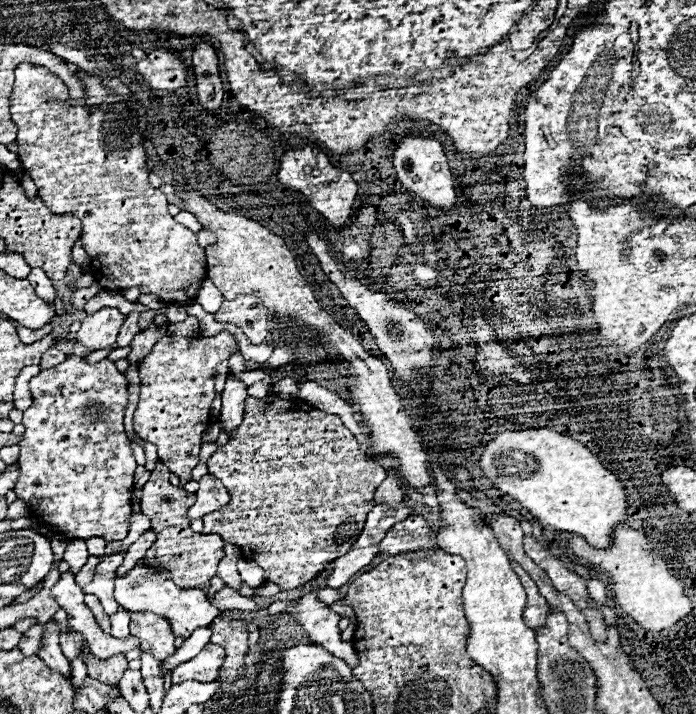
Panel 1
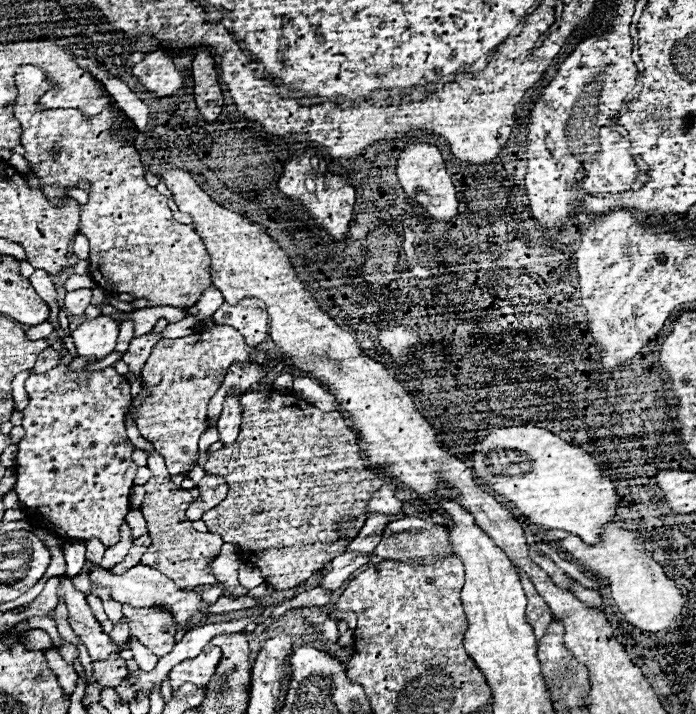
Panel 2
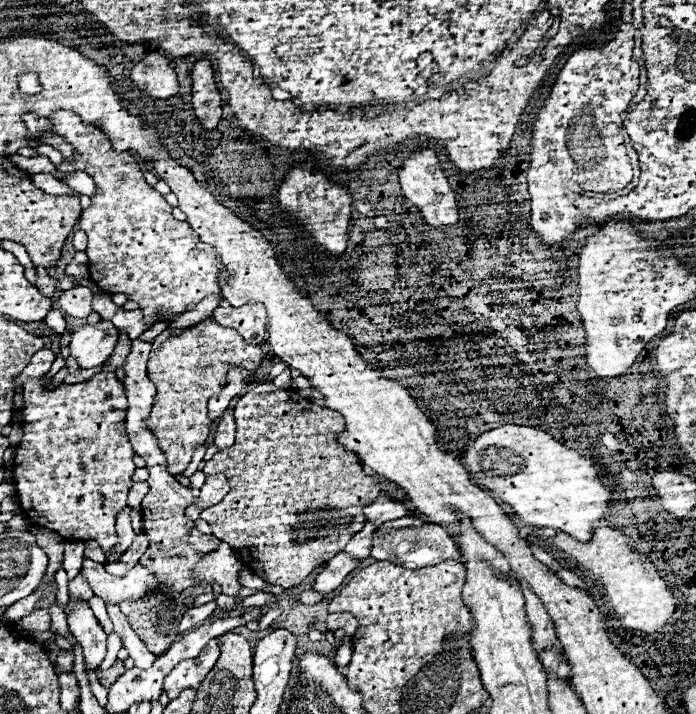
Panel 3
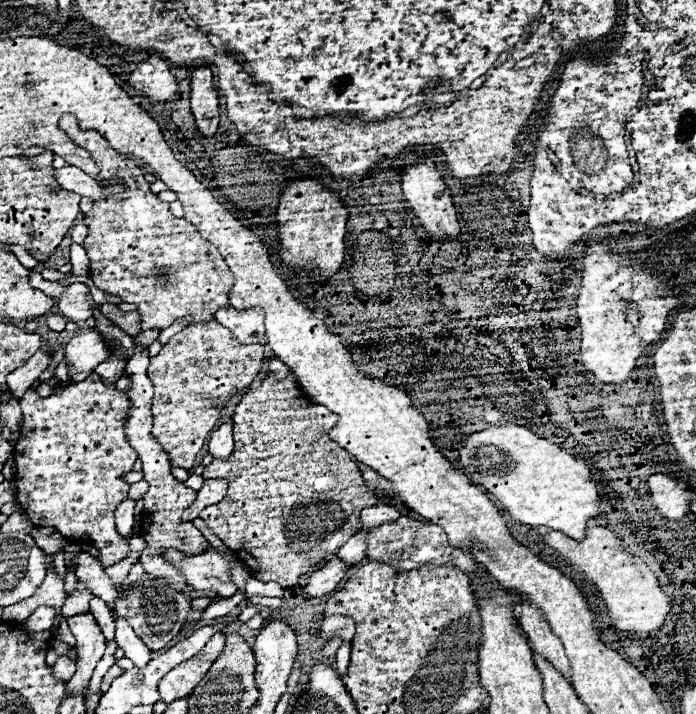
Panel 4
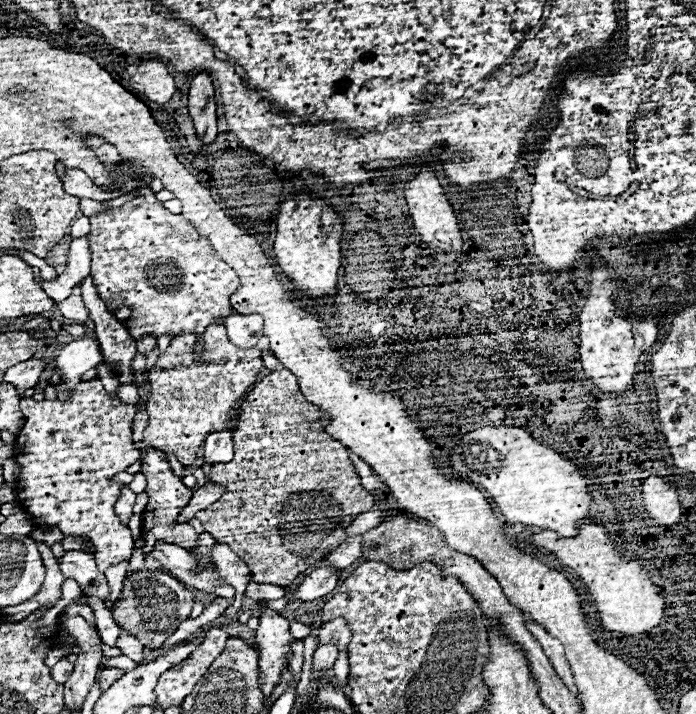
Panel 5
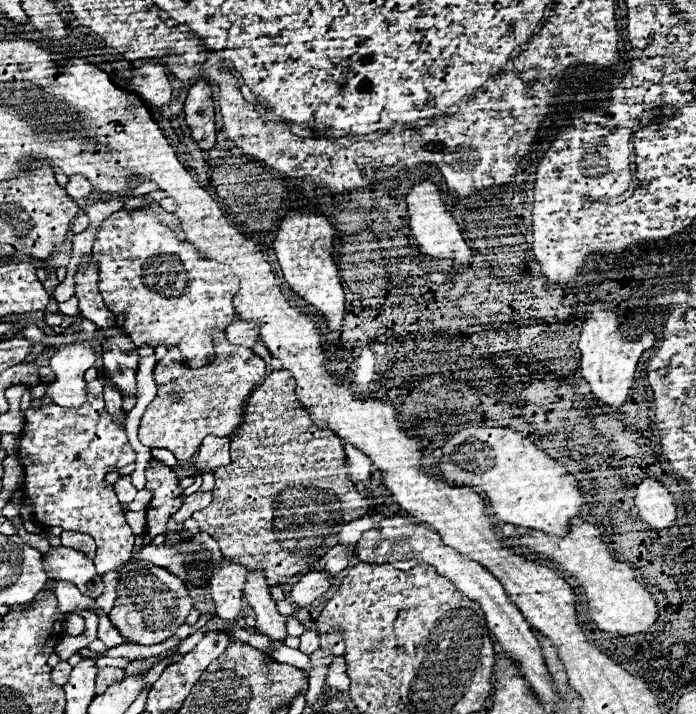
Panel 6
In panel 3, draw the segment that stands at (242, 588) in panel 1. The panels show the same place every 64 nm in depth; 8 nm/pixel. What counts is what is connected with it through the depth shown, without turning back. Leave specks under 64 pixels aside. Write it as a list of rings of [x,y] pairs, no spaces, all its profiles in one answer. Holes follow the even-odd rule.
[[[220,544],[218,550],[206,554],[198,566],[196,566],[196,586],[208,586],[210,580],[220,584],[222,594],[238,596],[240,584],[238,584],[238,570],[240,560],[234,548],[230,544]]]

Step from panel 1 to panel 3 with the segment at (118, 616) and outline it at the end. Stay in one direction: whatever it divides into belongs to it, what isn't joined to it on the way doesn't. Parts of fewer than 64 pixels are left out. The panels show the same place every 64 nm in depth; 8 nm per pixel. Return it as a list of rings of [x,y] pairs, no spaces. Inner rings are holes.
[[[112,632],[112,634],[108,636],[108,654],[106,654],[108,658],[100,664],[100,670],[110,668],[110,666],[118,660],[116,656],[118,656],[118,650],[120,650],[120,648],[122,648],[122,638],[120,638],[116,632]]]

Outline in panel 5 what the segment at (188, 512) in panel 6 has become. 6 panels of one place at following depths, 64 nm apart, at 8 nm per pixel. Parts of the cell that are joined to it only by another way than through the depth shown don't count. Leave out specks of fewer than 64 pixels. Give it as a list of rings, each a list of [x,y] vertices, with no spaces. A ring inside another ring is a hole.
[[[208,482],[208,484],[204,484],[202,488],[198,488],[198,490],[194,492],[190,504],[182,510],[177,521],[184,523],[193,518],[198,510],[210,506],[210,504],[214,502],[214,498],[220,498],[220,496],[222,496],[222,490],[224,490],[224,488],[222,488],[220,484],[216,484],[216,482]]]

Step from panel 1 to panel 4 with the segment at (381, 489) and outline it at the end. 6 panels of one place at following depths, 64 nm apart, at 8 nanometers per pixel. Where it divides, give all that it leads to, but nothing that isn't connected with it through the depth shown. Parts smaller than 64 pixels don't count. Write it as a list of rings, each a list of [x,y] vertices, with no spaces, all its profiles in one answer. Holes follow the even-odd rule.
[[[378,502],[376,506],[360,512],[360,518],[362,518],[362,528],[364,530],[372,530],[372,528],[378,528],[386,522],[394,522],[398,520],[400,516],[404,514],[404,510],[392,506],[392,504],[386,504],[386,502]]]

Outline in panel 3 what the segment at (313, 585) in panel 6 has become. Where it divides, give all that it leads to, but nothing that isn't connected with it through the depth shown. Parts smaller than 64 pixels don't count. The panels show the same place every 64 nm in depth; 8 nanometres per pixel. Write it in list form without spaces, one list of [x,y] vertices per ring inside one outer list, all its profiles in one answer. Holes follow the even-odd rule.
[[[340,552],[340,554],[334,556],[330,562],[326,562],[324,572],[320,572],[320,574],[316,576],[314,590],[322,592],[322,594],[328,594],[328,592],[336,590],[336,588],[342,584],[342,580],[344,580],[354,568],[358,568],[358,564],[360,564],[360,558],[354,558],[354,556],[346,554],[346,552]]]

